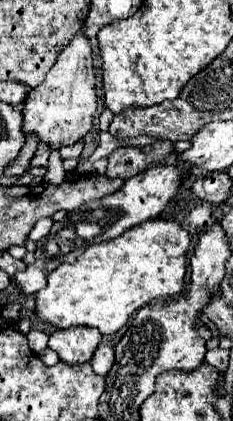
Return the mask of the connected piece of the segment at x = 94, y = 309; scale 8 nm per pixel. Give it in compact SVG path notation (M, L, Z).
M149 220L113 240L91 244L73 264L61 264L47 276L47 288L35 294L35 314L53 328L91 326L105 336L115 334L147 302L183 290L189 240L177 222Z

